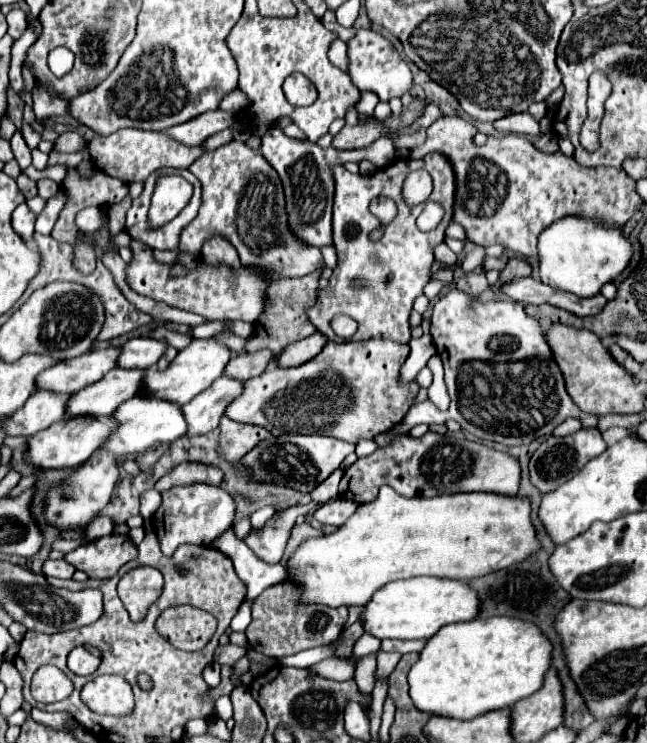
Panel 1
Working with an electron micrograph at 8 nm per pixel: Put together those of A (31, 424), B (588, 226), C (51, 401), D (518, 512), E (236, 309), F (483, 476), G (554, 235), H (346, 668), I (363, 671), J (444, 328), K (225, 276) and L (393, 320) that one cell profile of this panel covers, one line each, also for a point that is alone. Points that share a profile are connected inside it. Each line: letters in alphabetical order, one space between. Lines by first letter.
A C
B G
D
E K
F
H
I
J
L

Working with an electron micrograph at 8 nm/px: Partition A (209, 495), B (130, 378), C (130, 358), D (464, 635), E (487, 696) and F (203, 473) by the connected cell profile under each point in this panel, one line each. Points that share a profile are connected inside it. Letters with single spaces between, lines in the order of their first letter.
A
B
C
D E
F

